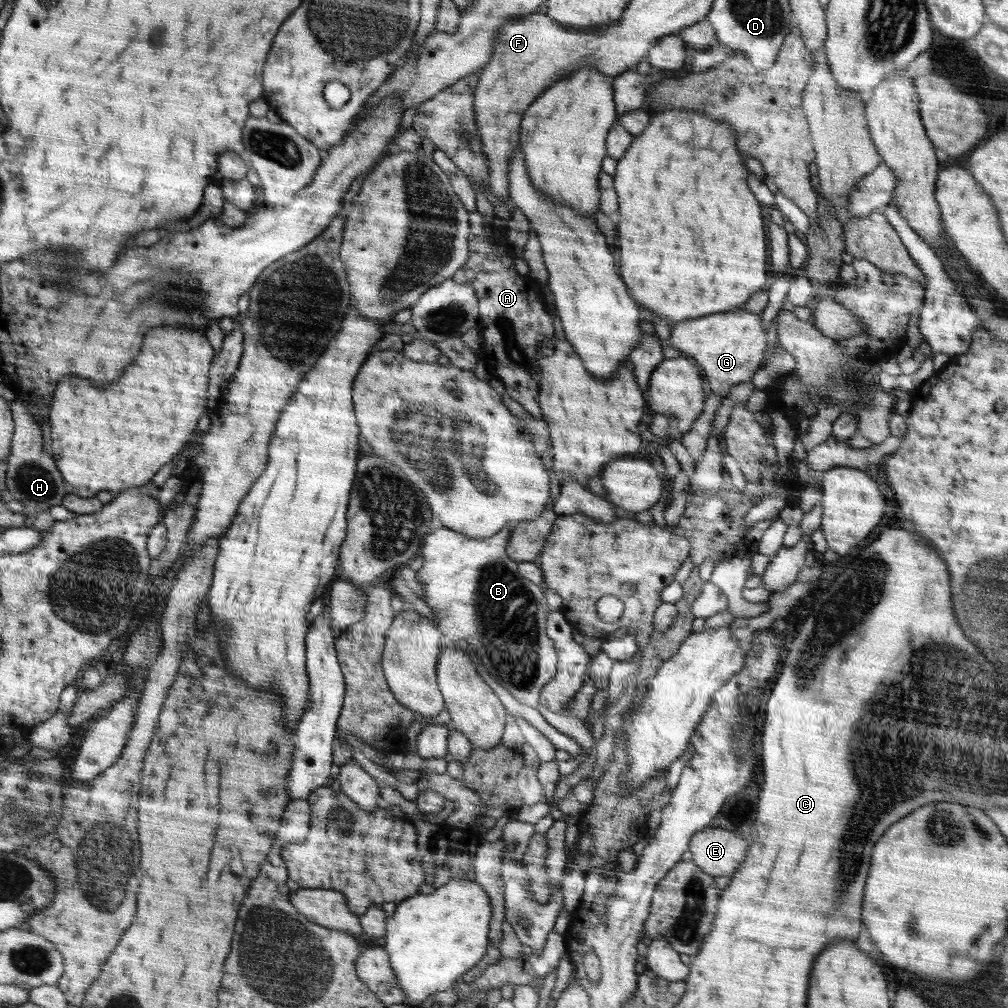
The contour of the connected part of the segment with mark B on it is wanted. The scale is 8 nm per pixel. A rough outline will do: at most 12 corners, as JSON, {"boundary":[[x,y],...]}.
{"boundary":[[425,536],[424,601],[443,645],[537,708],[556,674],[543,585],[486,540]]}

